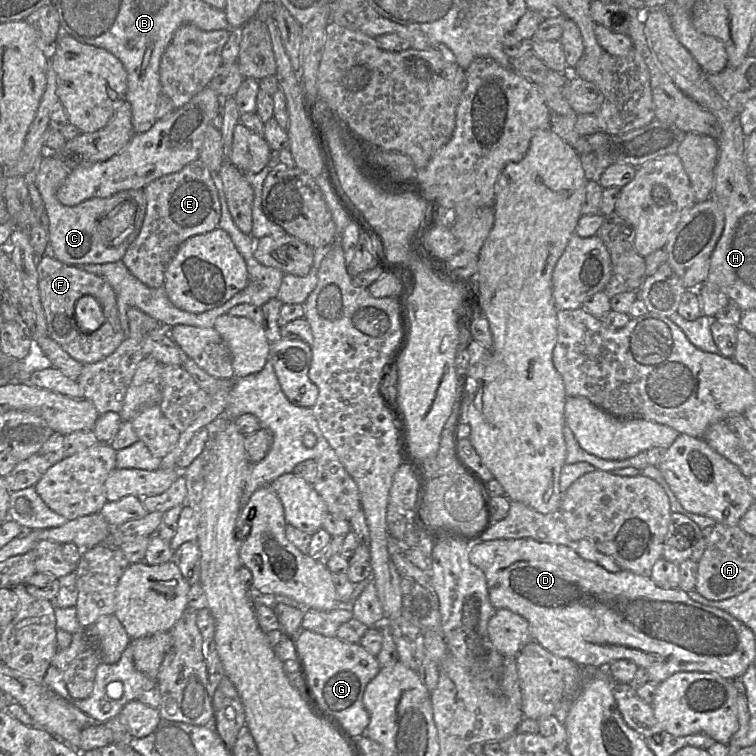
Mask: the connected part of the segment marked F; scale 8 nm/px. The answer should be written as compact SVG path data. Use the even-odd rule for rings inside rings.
M51 254L38 258L36 266L39 295L48 335L82 364L95 363L111 355L126 338L119 319L117 297L112 286L104 278L87 272L82 267L62 263ZM84 295L91 295L98 300L105 317L102 326L91 333L82 331L75 318L75 304Z

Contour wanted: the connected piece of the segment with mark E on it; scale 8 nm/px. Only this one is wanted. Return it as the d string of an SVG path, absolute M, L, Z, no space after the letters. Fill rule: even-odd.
M199 158L176 173L152 181L143 190L147 203L144 221L139 235L130 244L121 260L128 270L147 286L164 288L165 272L182 243L192 236L210 232L219 226L221 204L212 172Z

